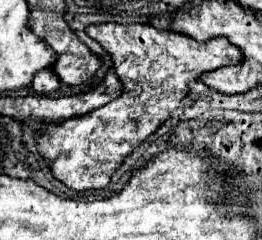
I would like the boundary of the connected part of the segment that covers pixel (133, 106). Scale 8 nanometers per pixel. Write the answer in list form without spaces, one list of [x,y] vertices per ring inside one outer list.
[[[92,24],[86,28],[86,34],[110,54],[112,68],[122,82],[122,94],[112,104],[104,104],[88,114],[72,116],[62,124],[46,124],[36,138],[38,152],[52,176],[70,190],[80,192],[108,186],[112,172],[122,160],[180,106],[190,80],[242,60],[242,52],[226,38],[198,42],[190,36],[156,30],[148,24]]]

